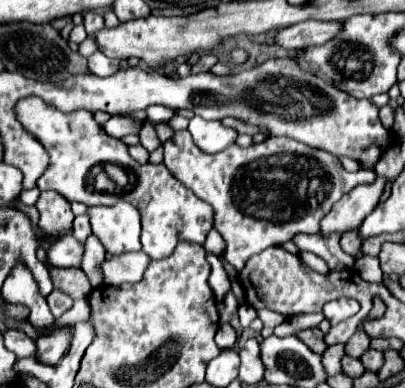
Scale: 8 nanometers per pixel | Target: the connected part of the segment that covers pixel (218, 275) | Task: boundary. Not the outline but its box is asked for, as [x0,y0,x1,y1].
[206,253,231,302]

